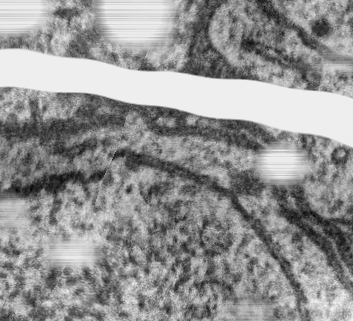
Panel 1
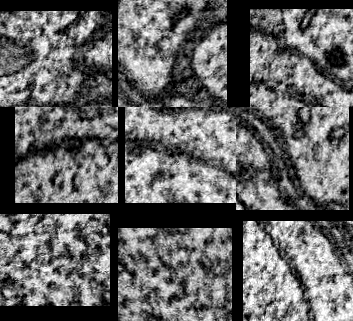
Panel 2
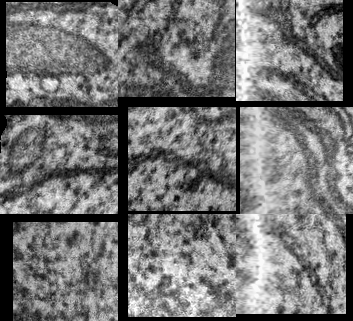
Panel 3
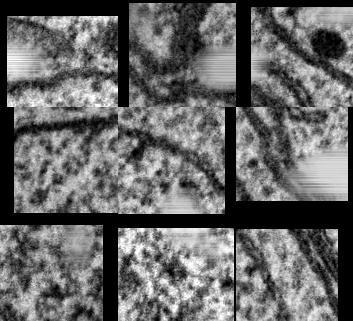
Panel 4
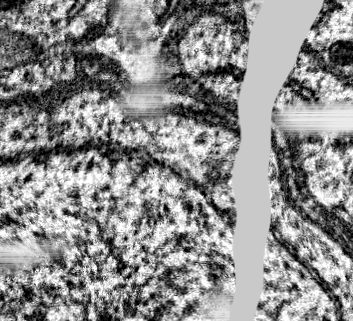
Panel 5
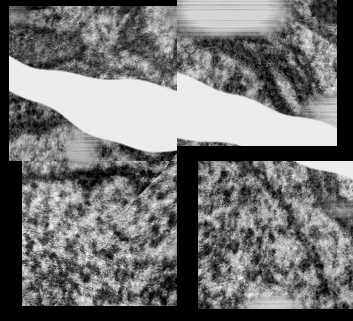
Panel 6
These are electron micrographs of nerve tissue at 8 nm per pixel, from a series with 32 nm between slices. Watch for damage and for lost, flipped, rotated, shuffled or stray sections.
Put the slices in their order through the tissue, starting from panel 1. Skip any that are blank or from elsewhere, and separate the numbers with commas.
1, 2, 5, 3, 4, 6

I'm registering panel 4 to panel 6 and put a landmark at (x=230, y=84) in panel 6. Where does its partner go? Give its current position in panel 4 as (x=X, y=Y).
(x=205, y=122)

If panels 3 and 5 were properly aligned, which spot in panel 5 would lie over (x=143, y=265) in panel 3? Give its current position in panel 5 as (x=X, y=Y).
(x=104, y=253)

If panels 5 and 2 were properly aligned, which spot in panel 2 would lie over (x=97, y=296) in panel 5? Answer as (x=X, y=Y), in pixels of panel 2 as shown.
(x=94, y=280)

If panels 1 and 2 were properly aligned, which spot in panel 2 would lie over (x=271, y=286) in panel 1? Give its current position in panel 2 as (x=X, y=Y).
(x=278, y=287)

